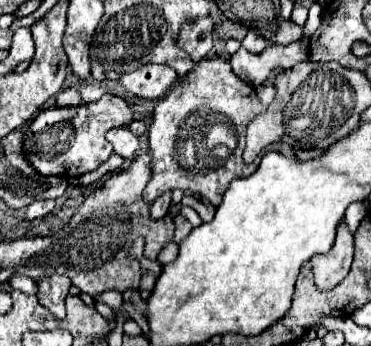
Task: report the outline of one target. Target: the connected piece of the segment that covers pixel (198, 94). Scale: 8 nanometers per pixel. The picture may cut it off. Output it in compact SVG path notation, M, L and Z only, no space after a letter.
M209 16L187 22L181 28L177 44L193 56L197 66L163 100L159 100L153 112L153 122L149 126L151 180L143 192L143 200L147 204L155 202L163 192L189 188L193 194L219 206L229 182L251 176L259 166L259 158L253 164L245 164L241 154L245 128L265 110L265 106L259 104L255 88L233 74L227 60L197 60L195 48L201 48L201 42L209 42L207 34L213 34L213 22Z

